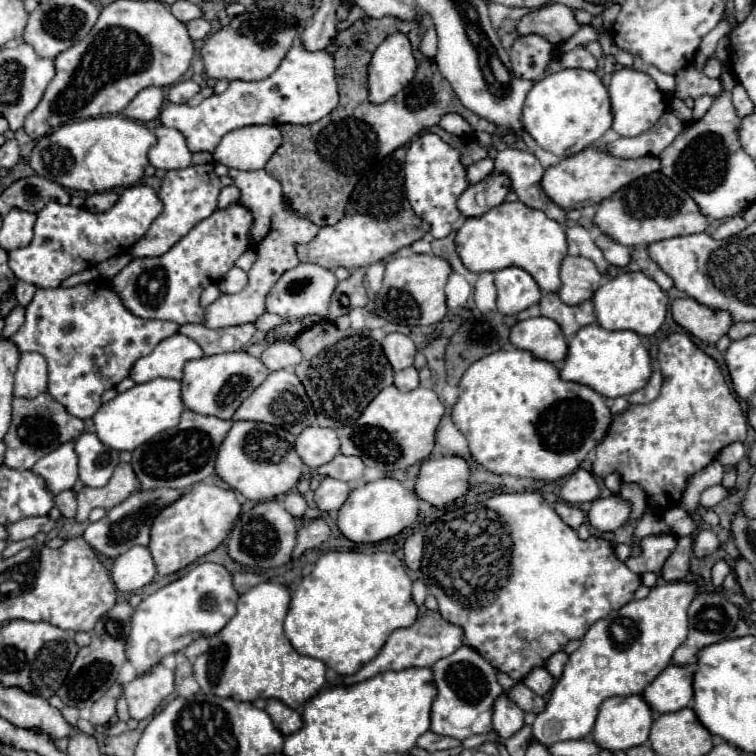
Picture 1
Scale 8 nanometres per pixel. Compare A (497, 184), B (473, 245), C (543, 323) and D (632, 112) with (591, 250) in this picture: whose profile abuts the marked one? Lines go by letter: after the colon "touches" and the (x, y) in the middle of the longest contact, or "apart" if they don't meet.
A: apart
B: touches (566, 240)
C: apart
D: apart

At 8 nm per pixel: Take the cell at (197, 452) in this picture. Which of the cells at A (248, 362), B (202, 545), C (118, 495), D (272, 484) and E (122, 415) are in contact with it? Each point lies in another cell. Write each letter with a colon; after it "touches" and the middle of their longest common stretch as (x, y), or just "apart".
A: touches (208, 415)
B: touches (196, 483)
C: touches (135, 474)
D: touches (219, 448)
E: touches (160, 432)

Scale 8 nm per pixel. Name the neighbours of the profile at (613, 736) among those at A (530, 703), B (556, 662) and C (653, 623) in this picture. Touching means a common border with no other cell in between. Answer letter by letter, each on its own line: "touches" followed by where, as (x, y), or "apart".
A: apart
B: apart
C: touches (603, 701)

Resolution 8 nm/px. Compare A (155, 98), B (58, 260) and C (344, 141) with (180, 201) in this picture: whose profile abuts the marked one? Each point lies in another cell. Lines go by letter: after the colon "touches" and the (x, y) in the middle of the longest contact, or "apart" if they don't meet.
A: apart
B: touches (152, 220)
C: apart

